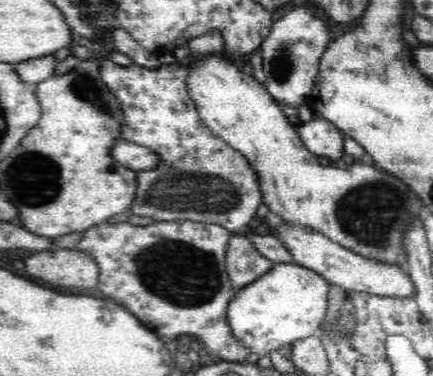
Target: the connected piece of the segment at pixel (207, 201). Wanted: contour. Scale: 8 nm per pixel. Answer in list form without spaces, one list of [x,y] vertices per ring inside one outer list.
[[[110,60],[100,61],[100,65],[102,82],[108,86],[110,94],[114,94],[116,99],[118,99],[119,105],[122,106],[122,112],[125,114],[125,121],[120,122],[123,129],[122,139],[149,147],[154,153],[158,153],[159,156],[162,157],[162,163],[160,163],[158,167],[151,169],[151,171],[136,172],[136,177],[138,177],[139,180],[136,181],[136,200],[132,200],[132,207],[129,209],[130,213],[142,217],[151,217],[155,221],[178,221],[182,219],[186,221],[208,222],[219,225],[224,229],[229,229],[231,233],[236,233],[241,227],[250,223],[250,220],[257,216],[256,211],[258,211],[258,206],[262,205],[265,200],[263,187],[261,187],[258,173],[255,172],[254,166],[250,164],[242,152],[237,152],[231,145],[228,145],[221,137],[218,137],[201,121],[200,115],[192,103],[192,99],[189,99],[189,92],[188,89],[186,89],[186,76],[188,76],[188,72],[183,65],[175,63],[163,65],[160,69],[147,69],[146,67],[140,67],[135,64],[132,64],[129,67],[120,67],[120,65],[116,65],[116,63],[113,63]]]

